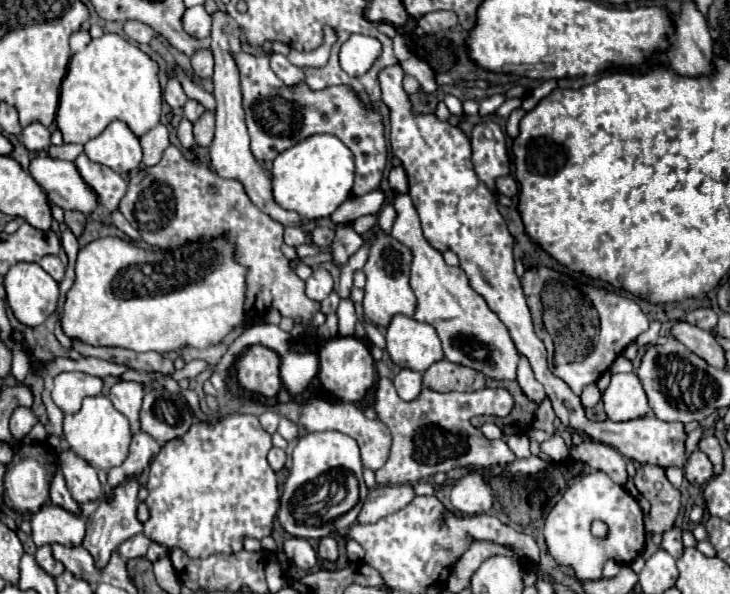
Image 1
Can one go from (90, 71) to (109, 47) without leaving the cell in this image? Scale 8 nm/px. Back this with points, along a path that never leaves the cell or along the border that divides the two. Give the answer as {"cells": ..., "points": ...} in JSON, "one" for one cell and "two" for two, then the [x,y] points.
{"cells":"one","points":[[85,64],[94,58]]}

